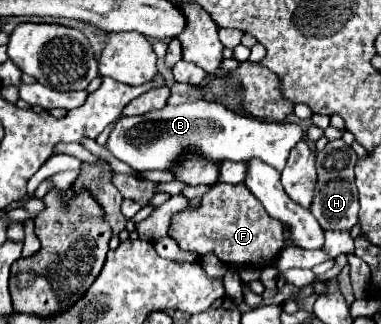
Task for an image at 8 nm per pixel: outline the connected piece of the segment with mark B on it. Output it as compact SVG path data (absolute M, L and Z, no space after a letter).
M195 99L193 103L165 105L163 109L153 109L137 117L121 117L109 135L107 149L135 171L171 171L181 157L191 153L197 153L211 163L257 157L281 171L287 163L289 151L297 141L301 141L301 137L303 131L297 123L249 119L223 107L221 103Z

